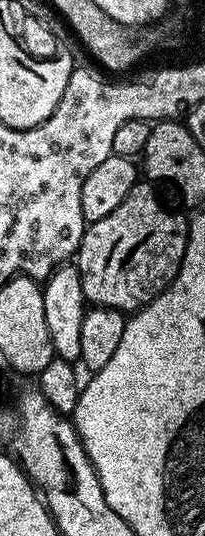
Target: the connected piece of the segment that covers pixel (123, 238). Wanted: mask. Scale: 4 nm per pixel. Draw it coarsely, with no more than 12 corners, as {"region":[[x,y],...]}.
{"region":[[136,182],[86,225],[88,305],[134,314],[179,273],[189,224]]}

